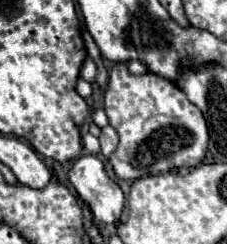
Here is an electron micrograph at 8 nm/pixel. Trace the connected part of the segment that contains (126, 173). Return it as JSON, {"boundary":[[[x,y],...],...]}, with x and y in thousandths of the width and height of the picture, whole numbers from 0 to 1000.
{"boundary":[[[507,262],[480,295],[463,459],[524,541],[524,607],[480,648],[524,730],[630,730],[753,689],[868,680],[903,648],[921,541],[885,451],[824,410],[806,369],[692,303],[586,311],[551,262]]]}

